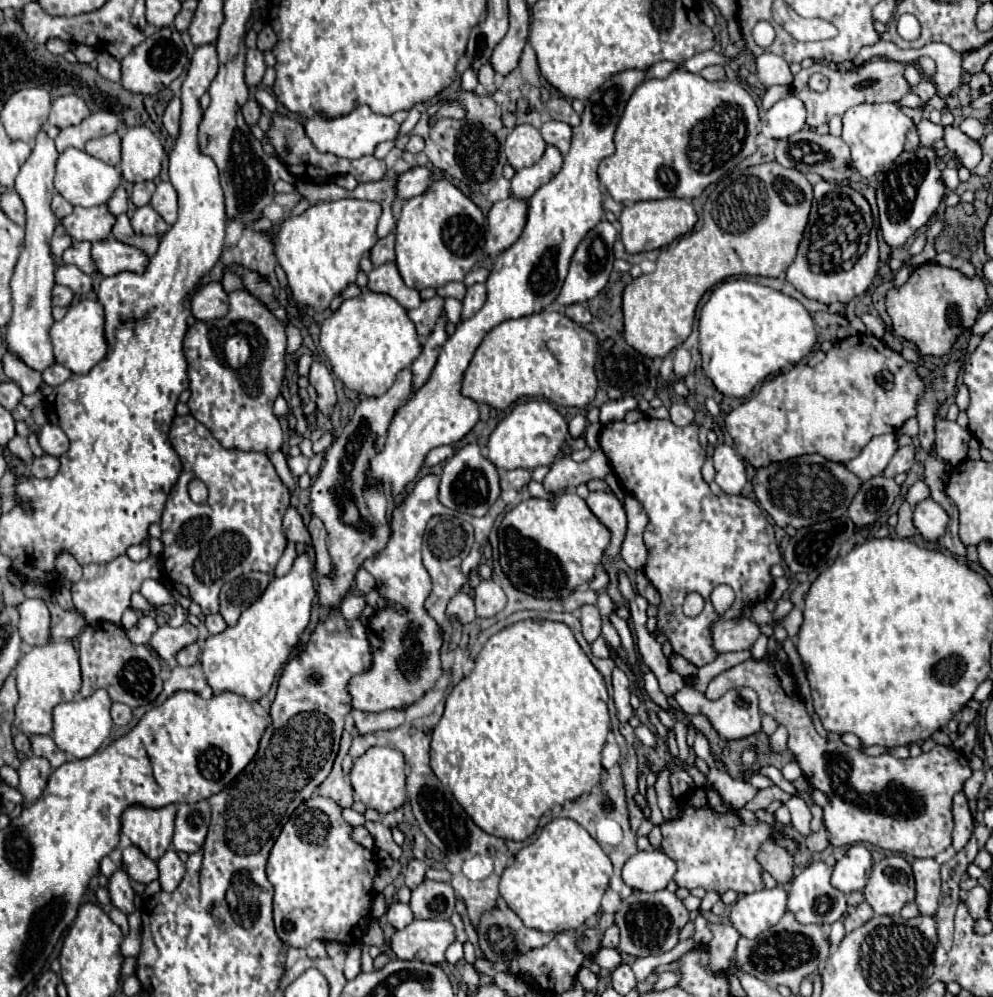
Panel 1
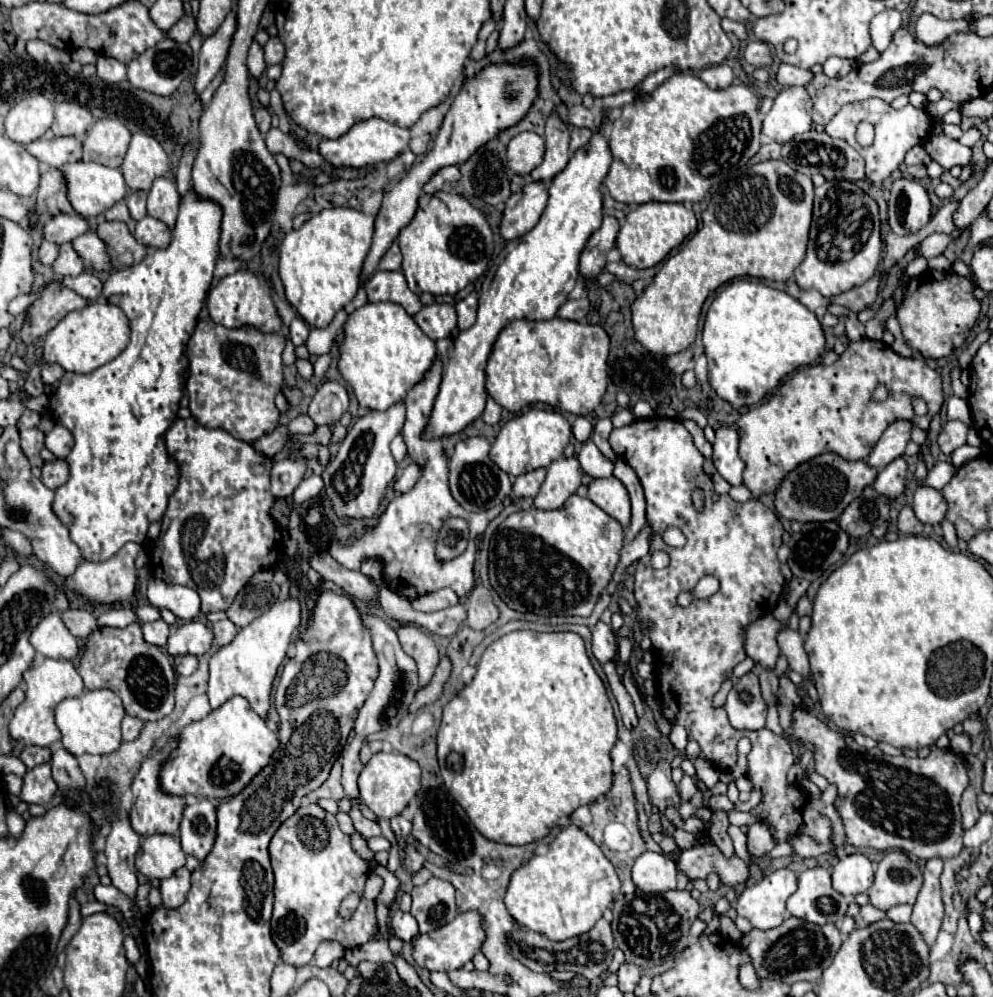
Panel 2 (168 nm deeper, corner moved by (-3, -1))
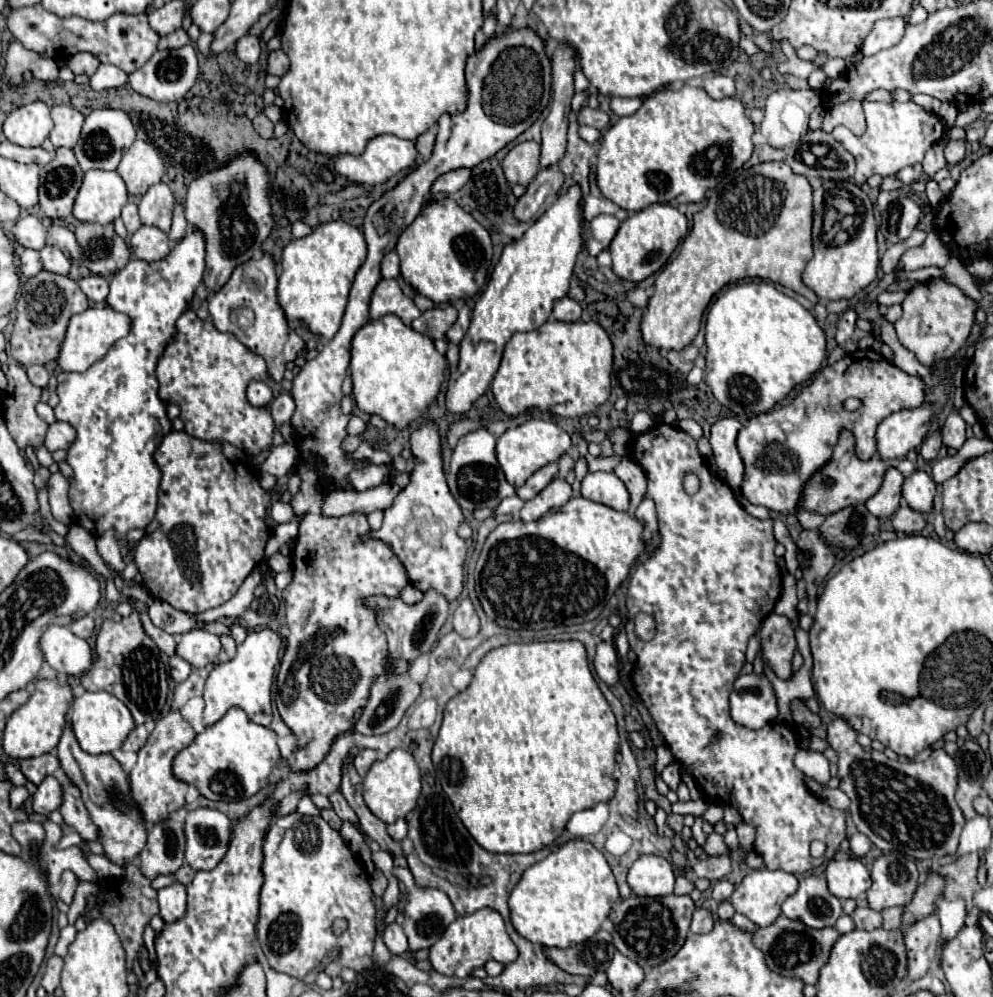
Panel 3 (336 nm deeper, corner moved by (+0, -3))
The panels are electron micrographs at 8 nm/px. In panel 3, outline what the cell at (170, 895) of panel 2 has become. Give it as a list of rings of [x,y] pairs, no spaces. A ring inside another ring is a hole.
[[[181,883],[159,889],[159,915],[165,923],[181,919],[187,911],[187,891]]]

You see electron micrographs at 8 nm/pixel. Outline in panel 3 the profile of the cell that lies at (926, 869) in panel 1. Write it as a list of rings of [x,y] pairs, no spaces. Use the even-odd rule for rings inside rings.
[[[937,913],[909,927],[903,927],[903,937],[905,937],[905,951],[907,951],[907,977],[911,981],[917,981],[929,971],[931,961],[935,957],[937,943],[941,939]]]

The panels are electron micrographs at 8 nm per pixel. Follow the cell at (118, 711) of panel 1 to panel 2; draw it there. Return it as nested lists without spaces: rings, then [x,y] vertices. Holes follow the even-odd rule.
[[[126,715],[126,717],[122,719],[122,739],[124,739],[124,741],[136,739],[138,733],[140,733],[140,729],[142,729],[142,725],[144,725],[144,721],[140,721],[138,717]]]

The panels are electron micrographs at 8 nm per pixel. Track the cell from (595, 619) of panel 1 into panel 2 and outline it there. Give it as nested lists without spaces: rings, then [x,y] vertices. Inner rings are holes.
[[[598,621],[596,627],[592,629],[592,653],[594,653],[594,657],[600,663],[606,663],[606,661],[616,657],[616,651],[618,651],[618,645],[616,645],[614,631],[606,623]]]

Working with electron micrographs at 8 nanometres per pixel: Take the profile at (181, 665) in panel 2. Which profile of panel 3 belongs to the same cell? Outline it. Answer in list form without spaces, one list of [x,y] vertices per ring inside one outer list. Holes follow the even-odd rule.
[[[173,655],[173,657],[169,659],[169,665],[171,665],[171,677],[173,677],[177,683],[185,681],[187,675],[191,673],[191,665],[189,665],[185,659],[181,659],[179,655]]]

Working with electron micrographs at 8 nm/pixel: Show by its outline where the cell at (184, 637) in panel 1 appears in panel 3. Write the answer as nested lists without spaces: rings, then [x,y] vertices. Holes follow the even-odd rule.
[[[197,627],[185,635],[179,637],[177,643],[177,655],[183,657],[193,667],[205,667],[215,661],[215,657],[221,651],[221,641],[217,635],[205,631],[203,627]]]

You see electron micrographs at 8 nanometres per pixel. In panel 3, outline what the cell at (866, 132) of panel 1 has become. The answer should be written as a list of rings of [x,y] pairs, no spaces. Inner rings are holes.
[[[863,101],[863,111],[867,119],[867,127],[863,135],[853,135],[847,127],[839,125],[833,129],[833,139],[839,141],[857,163],[857,171],[853,175],[857,185],[863,185],[871,175],[897,175],[903,167],[915,165],[923,161],[925,151],[929,151],[937,141],[945,137],[945,123],[939,115],[925,111],[913,101],[891,101],[891,103],[869,103]]]

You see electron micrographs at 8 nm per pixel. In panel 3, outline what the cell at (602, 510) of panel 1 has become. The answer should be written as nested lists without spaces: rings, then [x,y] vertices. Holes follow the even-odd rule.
[[[595,471],[587,473],[581,481],[581,495],[589,501],[603,503],[607,507],[613,507],[617,511],[629,509],[629,493],[625,483],[615,475],[607,471]]]

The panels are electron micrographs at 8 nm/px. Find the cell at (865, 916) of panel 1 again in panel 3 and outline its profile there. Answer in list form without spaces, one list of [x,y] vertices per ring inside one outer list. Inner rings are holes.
[[[857,907],[851,917],[853,917],[853,921],[855,921],[855,927],[857,927],[857,929],[865,929],[865,931],[873,931],[873,929],[881,927],[881,923],[883,923],[881,913],[875,911],[875,909],[869,909],[869,907],[867,907],[867,909]]]

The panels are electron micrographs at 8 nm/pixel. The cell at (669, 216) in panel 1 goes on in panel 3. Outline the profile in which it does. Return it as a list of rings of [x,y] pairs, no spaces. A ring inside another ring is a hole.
[[[655,203],[645,207],[643,211],[633,213],[621,223],[617,235],[609,245],[609,253],[613,259],[613,265],[611,265],[613,273],[623,281],[639,283],[647,279],[667,263],[669,255],[675,251],[675,247],[687,235],[687,231],[689,231],[687,217],[671,205]]]

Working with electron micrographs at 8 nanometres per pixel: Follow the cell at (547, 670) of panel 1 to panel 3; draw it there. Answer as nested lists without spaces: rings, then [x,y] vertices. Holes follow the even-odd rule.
[[[579,641],[511,643],[511,645],[503,645],[499,649],[489,651],[481,659],[481,663],[477,665],[471,685],[447,703],[437,741],[433,745],[433,765],[435,765],[435,773],[437,773],[437,779],[443,787],[443,791],[447,793],[447,797],[451,799],[451,803],[455,807],[455,813],[459,815],[459,819],[463,821],[463,825],[467,827],[471,837],[485,851],[491,851],[491,853],[533,853],[533,851],[539,851],[539,849],[551,845],[559,837],[559,833],[565,829],[565,825],[573,813],[583,811],[583,809],[591,809],[597,803],[605,803],[615,795],[613,771],[615,771],[617,751],[619,751],[617,721],[615,721],[615,715],[613,715],[607,699],[603,697],[601,689],[597,687],[597,683],[591,675],[583,643],[579,643]]]

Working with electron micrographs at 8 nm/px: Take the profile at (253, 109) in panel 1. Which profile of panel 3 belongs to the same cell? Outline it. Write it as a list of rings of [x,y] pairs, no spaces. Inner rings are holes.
[[[259,113],[255,119],[253,119],[253,125],[255,125],[255,129],[257,129],[257,133],[261,135],[261,137],[273,137],[273,123],[267,119],[267,115],[265,113]]]

